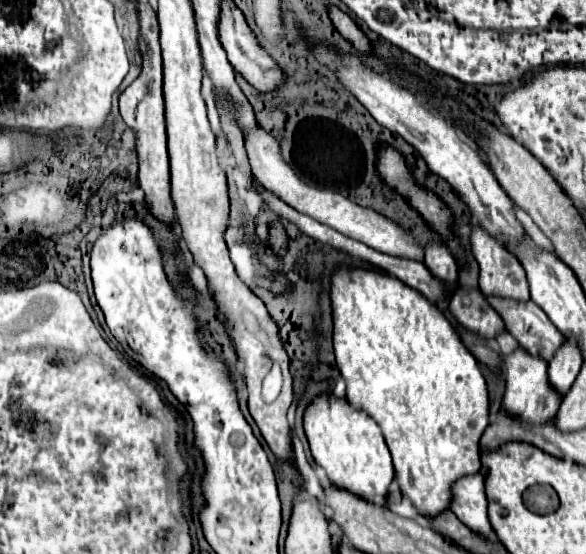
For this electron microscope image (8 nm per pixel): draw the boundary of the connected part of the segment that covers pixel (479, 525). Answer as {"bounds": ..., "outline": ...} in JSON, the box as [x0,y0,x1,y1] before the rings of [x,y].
{"bounds":[450,472,494,538],"outline":[[[480,472],[464,476],[452,484],[452,502],[450,510],[464,522],[468,528],[478,532],[484,538],[492,538],[494,530],[488,522],[488,502],[484,494],[484,478]]]}

